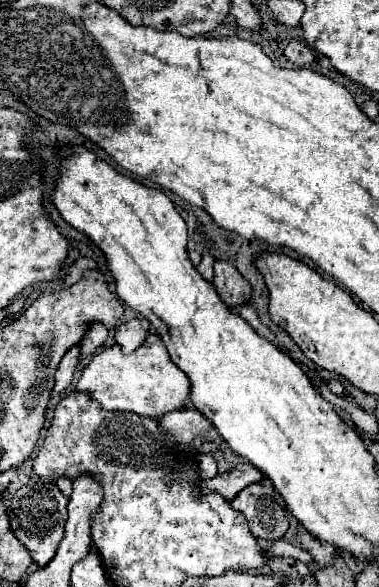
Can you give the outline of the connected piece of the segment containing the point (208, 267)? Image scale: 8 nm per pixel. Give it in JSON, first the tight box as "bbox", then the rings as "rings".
{"bbox":[197,254,215,282],"rings":[[[205,254],[205,256],[201,258],[199,266],[197,266],[197,272],[199,272],[203,278],[207,278],[209,282],[213,280],[213,262],[215,262],[215,258],[213,258],[211,254]]]}

